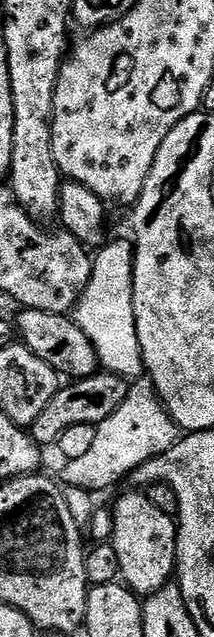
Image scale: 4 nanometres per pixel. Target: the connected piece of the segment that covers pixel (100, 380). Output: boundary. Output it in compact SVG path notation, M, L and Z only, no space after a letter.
M105 370L85 379L68 381L65 384L65 387L63 384L57 389L54 397L50 397L50 405L46 405L46 409L42 409L42 413L38 413L38 417L32 422L30 436L37 445L55 444L62 432L70 429L70 425L86 425L87 423L97 425L106 421L122 404L130 386L125 376L113 375L112 372Z

